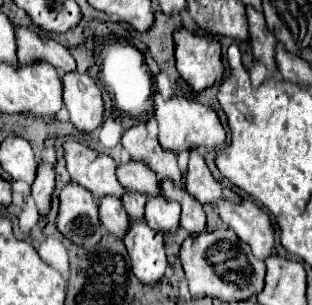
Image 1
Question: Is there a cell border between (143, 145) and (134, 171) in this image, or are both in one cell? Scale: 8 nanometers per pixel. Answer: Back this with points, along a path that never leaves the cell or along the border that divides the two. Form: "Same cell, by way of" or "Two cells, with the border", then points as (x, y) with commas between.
Two cells, with the border (131, 160), (144, 162), (145, 166), (147, 166), (149, 170), (152, 170), (156, 174), (156, 177), (160, 179), (160, 181)

